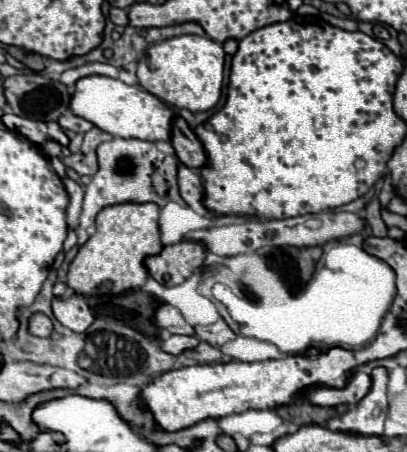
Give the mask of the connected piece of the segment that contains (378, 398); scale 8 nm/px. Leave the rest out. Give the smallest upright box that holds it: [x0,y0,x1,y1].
[327,370,387,436]

